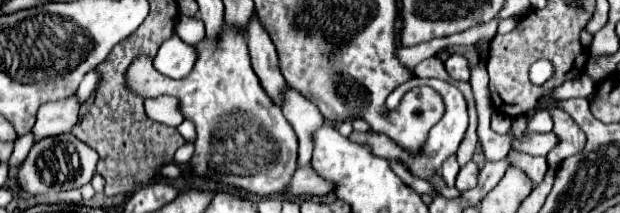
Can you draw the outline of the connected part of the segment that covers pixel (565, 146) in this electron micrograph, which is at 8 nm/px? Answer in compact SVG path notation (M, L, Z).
M554 106L548 109L552 116L554 126L552 132L556 134L558 138L558 144L550 150L550 154L546 156L547 163L556 168L560 165L560 162L568 156L572 156L581 152L586 143L586 136L576 124L574 120L570 118L570 114L554 108Z

